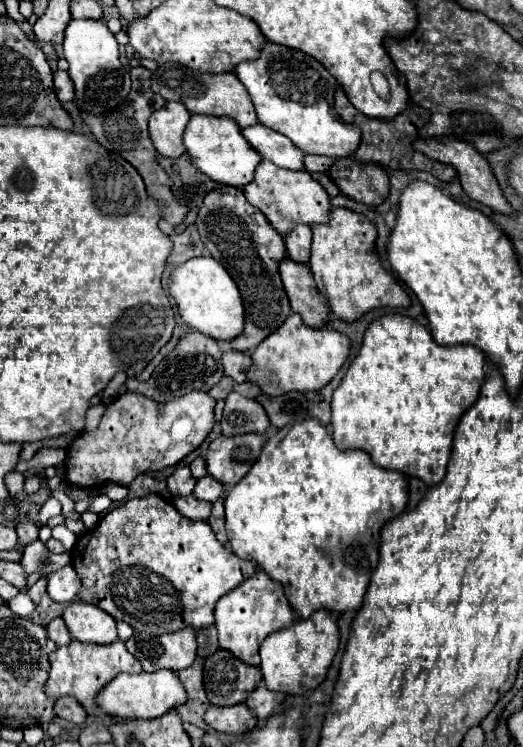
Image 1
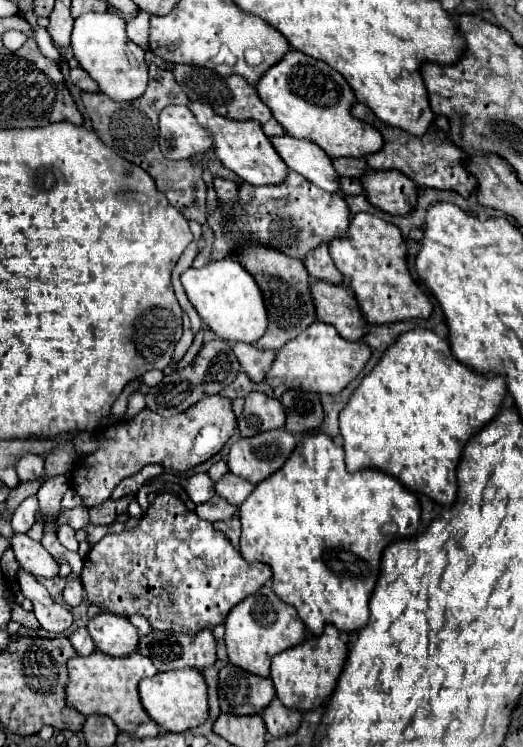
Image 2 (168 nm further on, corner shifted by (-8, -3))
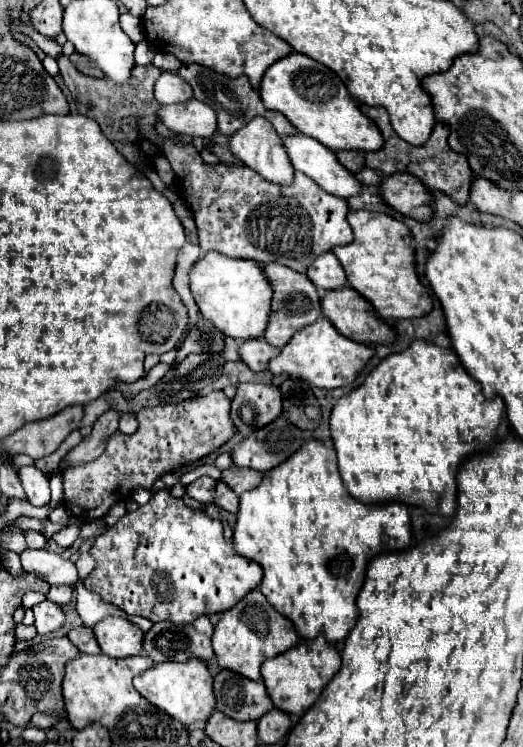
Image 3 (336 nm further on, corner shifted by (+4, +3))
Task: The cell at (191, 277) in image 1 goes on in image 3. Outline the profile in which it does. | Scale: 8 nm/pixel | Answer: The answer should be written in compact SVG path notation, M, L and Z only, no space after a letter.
M208 252L190 268L188 280L202 316L216 324L222 334L238 340L260 338L264 334L270 314L272 288L256 262L228 258L220 252Z

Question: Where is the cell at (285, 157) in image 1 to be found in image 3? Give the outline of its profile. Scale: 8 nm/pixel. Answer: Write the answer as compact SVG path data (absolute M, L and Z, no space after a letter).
M292 134L284 136L282 144L286 148L290 164L294 164L294 170L304 172L322 190L340 198L360 194L362 186L354 178L354 174L348 172L342 164L338 164L336 154L322 146L318 140L304 134Z

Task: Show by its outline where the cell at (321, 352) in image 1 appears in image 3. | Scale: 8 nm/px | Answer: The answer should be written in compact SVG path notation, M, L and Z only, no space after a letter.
M320 316L314 324L298 330L290 338L290 342L280 350L280 356L268 362L268 370L272 374L288 374L288 376L302 378L318 388L338 388L350 384L372 356L374 356L374 348L356 344L340 336L332 326L332 322Z

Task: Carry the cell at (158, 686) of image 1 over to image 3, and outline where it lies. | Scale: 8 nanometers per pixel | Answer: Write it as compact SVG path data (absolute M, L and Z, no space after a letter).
M188 660L188 662L162 662L154 664L146 672L134 676L134 688L156 708L166 712L168 716L180 720L186 728L192 724L204 724L208 716L216 708L216 698L212 692L212 674L202 660Z

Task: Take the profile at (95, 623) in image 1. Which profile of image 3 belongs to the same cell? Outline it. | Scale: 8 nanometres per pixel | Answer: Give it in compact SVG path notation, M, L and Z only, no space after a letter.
M108 616L100 620L92 630L106 656L126 658L126 656L136 656L142 650L144 634L138 626L134 626L126 618Z

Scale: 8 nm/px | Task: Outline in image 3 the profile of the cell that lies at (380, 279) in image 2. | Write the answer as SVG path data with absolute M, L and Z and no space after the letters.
M368 210L348 212L348 224L352 226L354 240L332 250L346 272L348 284L360 292L386 322L428 314L432 310L432 298L416 276L410 230L388 214Z

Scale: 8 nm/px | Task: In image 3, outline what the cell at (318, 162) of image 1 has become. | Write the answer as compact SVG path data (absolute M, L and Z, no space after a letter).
M340 150L340 152L336 152L336 158L352 174L360 172L364 168L364 152L360 152L360 150Z

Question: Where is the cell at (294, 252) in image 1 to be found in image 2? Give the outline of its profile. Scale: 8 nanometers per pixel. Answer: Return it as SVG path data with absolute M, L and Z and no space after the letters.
M328 244L318 246L304 260L304 266L306 266L308 274L312 276L312 280L324 280L324 282L330 282L330 284L340 284L342 282L342 274L334 266L334 260L332 260L332 256L328 252Z

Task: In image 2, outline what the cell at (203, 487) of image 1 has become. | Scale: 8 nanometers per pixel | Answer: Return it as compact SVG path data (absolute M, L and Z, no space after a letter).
M232 472L224 474L224 476L216 482L216 492L218 492L222 498L226 498L228 502L232 502L234 506L240 506L240 504L252 494L254 488L256 488L256 484L240 478L240 476L232 474Z

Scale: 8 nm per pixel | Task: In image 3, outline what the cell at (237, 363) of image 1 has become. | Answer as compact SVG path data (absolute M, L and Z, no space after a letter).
M254 338L254 340L244 340L238 346L238 354L242 358L242 362L248 364L248 368L252 368L254 372L264 372L268 362L278 356L280 348L270 346L264 338Z

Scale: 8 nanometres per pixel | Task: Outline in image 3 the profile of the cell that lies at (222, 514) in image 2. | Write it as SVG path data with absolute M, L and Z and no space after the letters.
M218 482L216 490L214 490L214 504L218 504L220 508L224 508L228 512L236 512L238 510L238 496L224 482Z

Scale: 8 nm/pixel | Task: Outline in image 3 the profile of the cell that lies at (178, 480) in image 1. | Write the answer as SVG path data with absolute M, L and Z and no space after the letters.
M200 476L198 480L194 480L192 484L186 486L186 494L198 502L212 502L212 492L214 492L216 480L210 476Z

